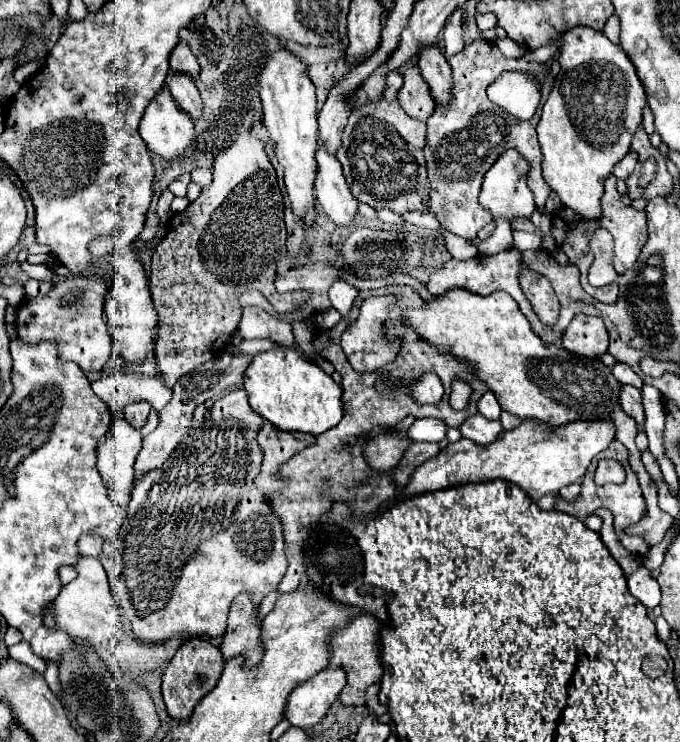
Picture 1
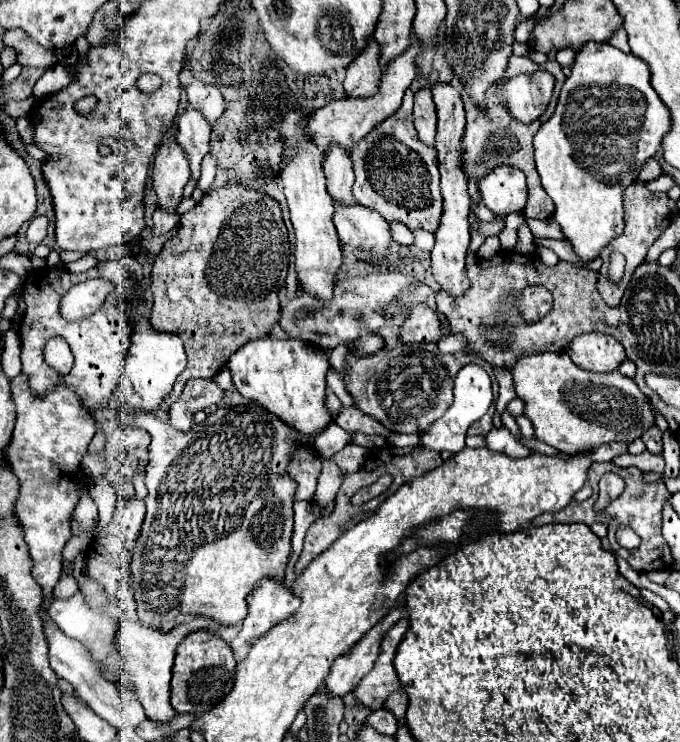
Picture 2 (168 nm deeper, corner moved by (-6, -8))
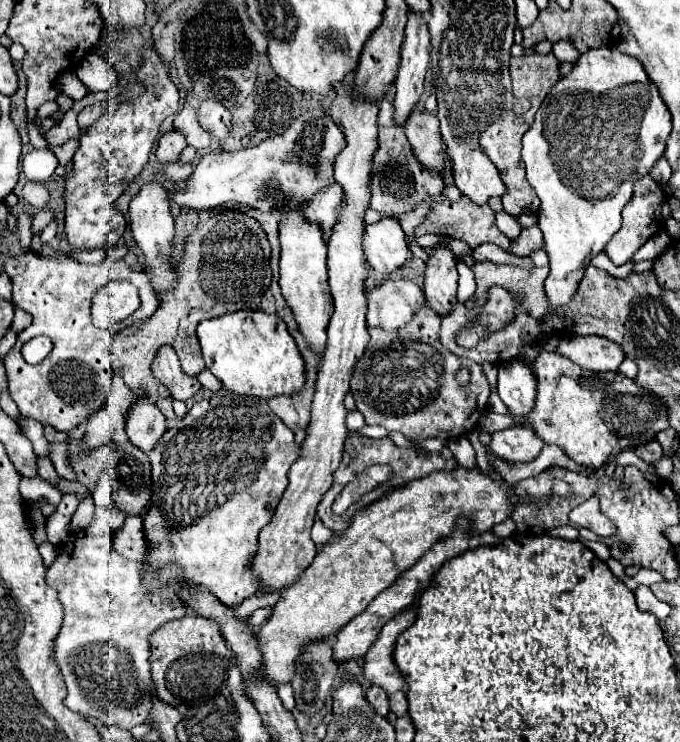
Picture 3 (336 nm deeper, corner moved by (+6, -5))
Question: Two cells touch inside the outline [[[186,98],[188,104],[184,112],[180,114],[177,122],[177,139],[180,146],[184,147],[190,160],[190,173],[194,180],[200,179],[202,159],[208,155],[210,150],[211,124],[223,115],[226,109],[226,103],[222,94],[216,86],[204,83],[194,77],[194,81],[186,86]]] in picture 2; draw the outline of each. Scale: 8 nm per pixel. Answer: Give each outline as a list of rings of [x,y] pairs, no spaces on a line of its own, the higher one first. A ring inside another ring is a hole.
[[[194,77],[194,81],[186,86],[186,98],[188,103],[200,110],[210,124],[223,115],[226,103],[216,86],[204,83]]]
[[[186,104],[177,122],[177,139],[184,147],[190,160],[190,173],[194,180],[200,179],[202,159],[210,150],[211,124],[206,121],[200,110]]]

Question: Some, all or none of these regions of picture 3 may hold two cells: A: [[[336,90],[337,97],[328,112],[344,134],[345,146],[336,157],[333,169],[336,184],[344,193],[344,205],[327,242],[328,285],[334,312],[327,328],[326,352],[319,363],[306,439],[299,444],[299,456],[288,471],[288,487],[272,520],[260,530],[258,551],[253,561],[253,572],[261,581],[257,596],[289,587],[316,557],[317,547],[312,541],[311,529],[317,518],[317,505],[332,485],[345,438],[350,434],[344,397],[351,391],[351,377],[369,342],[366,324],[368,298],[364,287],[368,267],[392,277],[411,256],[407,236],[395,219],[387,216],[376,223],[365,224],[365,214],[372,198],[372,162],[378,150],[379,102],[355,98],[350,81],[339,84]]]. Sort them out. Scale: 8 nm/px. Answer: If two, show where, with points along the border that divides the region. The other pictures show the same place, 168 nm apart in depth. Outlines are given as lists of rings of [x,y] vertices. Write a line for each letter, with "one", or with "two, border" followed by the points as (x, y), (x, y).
A: two, border (365, 224), (362, 247), (366, 262), (369, 265)

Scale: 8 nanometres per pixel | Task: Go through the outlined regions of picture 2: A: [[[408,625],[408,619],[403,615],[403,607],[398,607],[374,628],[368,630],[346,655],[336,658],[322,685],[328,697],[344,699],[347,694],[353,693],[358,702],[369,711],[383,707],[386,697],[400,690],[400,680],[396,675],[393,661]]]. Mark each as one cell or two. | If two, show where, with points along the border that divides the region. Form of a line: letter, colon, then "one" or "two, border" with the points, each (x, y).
A: two, border (403, 616), (383, 634), (373, 666), (352, 690), (353, 692)

